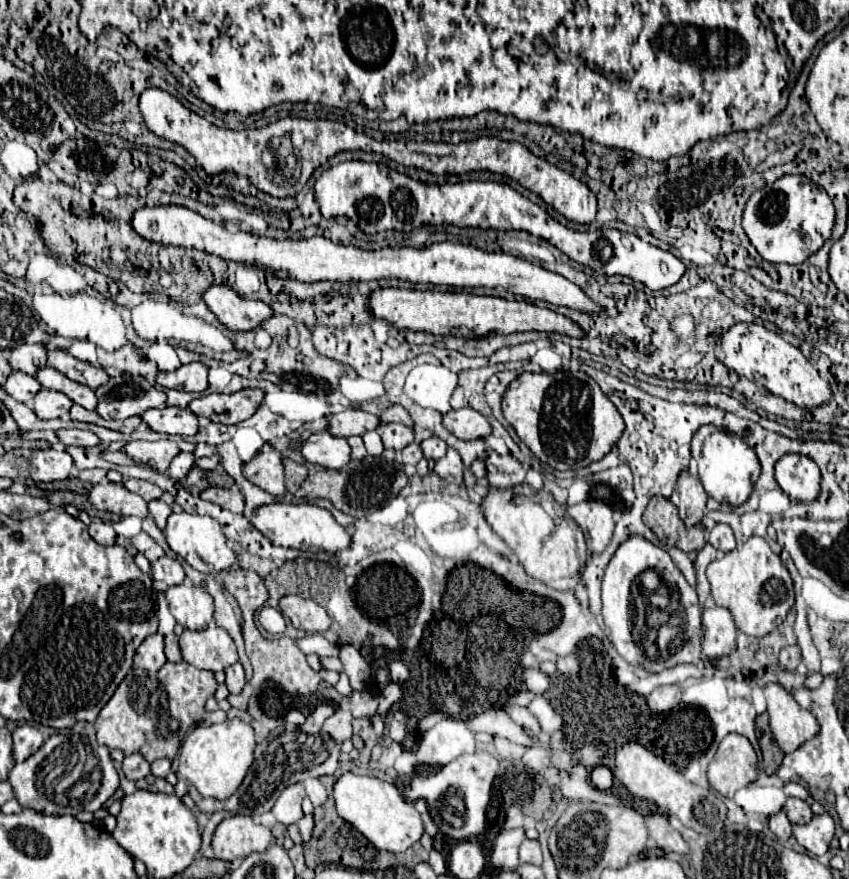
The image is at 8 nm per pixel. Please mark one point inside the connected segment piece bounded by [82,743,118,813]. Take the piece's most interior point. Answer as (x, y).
(109, 784)

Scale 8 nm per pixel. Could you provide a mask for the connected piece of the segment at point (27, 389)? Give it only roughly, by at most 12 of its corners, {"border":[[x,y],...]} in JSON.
{"border":[[22,371],[8,377],[4,389],[14,399],[32,405],[42,385]]}

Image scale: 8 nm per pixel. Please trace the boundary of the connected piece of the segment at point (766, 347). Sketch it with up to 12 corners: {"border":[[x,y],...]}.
{"border":[[736,323],[724,365],[802,409],[832,399],[828,381],[778,333]]}

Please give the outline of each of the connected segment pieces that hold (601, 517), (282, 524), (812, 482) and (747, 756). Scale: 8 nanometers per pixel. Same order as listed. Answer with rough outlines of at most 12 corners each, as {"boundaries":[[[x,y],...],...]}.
{"boundaries":[[[584,501],[568,507],[590,553],[608,547],[614,533],[612,509]],[[312,503],[264,505],[254,527],[274,545],[342,551],[350,533]],[[784,455],[776,481],[786,495],[814,503],[820,469],[806,455]],[[726,735],[708,765],[708,783],[724,797],[756,779],[750,741]]]}

